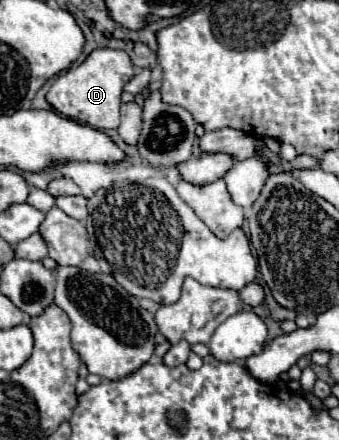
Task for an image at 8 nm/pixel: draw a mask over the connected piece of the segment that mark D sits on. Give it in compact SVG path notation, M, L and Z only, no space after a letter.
M97 48L93 50L85 62L69 68L59 74L47 92L47 102L67 118L73 118L81 124L89 124L97 130L117 128L119 126L119 106L123 86L135 76L135 68L131 58L123 50Z

